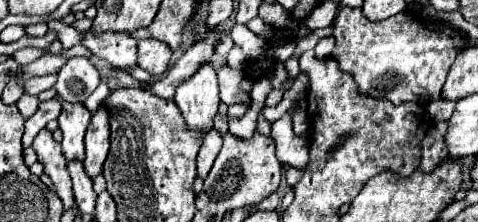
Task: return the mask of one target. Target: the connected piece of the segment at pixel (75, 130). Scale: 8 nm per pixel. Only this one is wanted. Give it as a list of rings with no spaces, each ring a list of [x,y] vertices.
[[[62,100],[62,112],[58,116],[60,130],[64,134],[62,152],[66,160],[84,160],[84,134],[90,124],[90,110],[84,104],[68,104]]]

